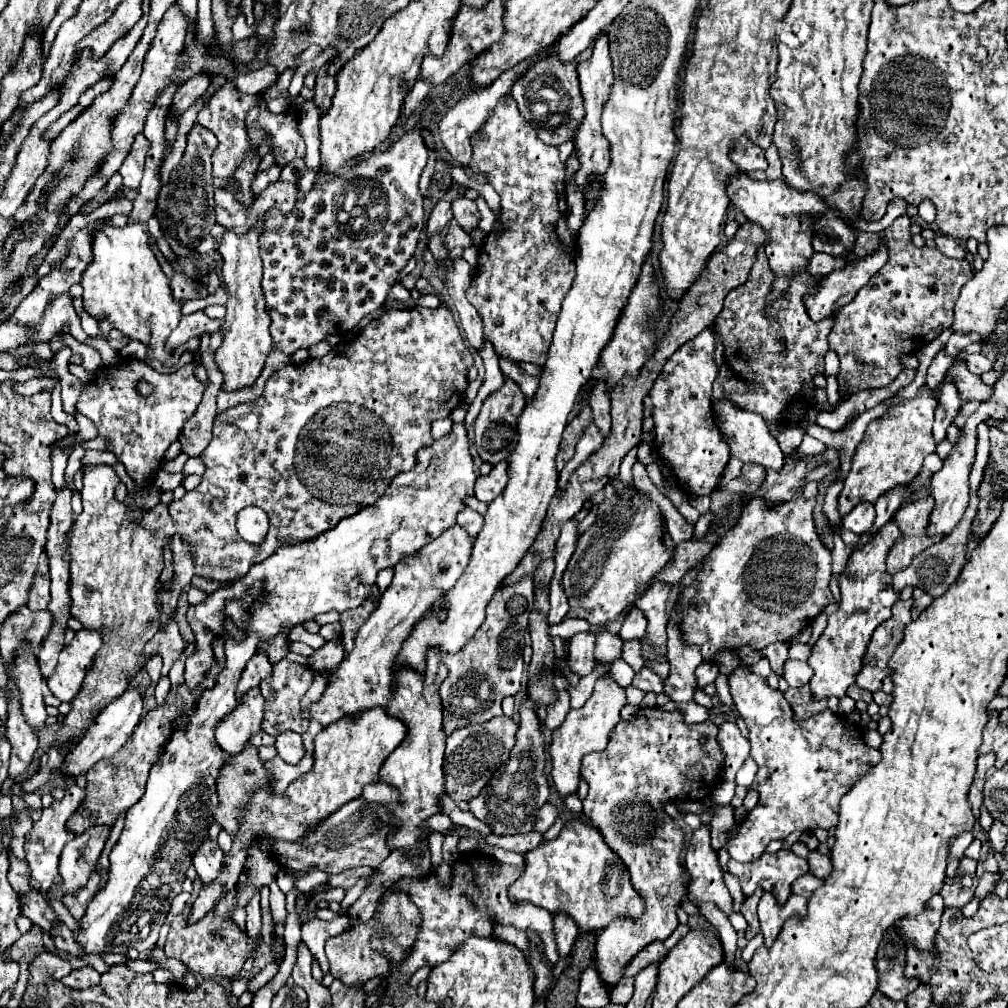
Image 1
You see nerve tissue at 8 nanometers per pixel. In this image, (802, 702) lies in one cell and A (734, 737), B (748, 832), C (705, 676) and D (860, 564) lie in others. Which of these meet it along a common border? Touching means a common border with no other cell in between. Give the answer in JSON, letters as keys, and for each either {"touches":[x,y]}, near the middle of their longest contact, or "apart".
{"A":"apart","B":{"touches":[801,719]},"C":"apart","D":{"touches":[813,696]}}

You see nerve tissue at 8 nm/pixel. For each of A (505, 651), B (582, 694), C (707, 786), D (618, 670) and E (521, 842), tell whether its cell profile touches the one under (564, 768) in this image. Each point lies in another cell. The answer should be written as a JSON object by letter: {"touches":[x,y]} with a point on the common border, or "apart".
{"A":"apart","B":{"touches":[589,696]},"C":{"touches":[598,750]},"D":{"touches":[615,681]},"E":"apart"}

